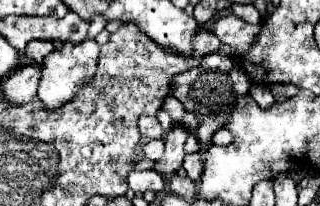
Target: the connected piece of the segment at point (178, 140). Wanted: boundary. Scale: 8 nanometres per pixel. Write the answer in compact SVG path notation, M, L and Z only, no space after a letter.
M173 128L167 136L165 136L165 154L161 160L155 162L153 170L163 174L163 176L171 176L173 172L177 172L183 164L183 158L185 158L185 152L183 152L183 144L187 140L187 130L183 128Z

